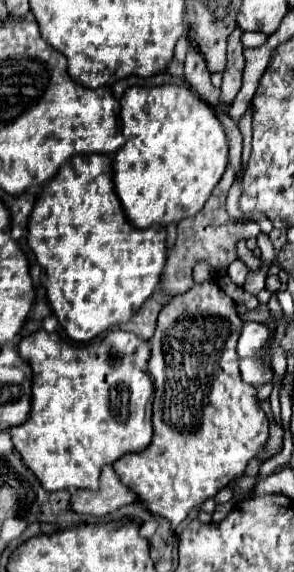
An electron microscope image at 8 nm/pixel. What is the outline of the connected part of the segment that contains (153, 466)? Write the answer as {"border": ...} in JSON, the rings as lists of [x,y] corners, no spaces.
{"border":[[[205,281],[205,283],[195,283],[187,293],[181,293],[177,297],[173,297],[159,313],[159,319],[157,319],[157,329],[155,329],[155,335],[151,337],[151,359],[149,359],[149,373],[153,377],[153,383],[155,383],[155,401],[153,401],[153,441],[149,443],[149,447],[145,447],[143,451],[139,453],[131,453],[131,455],[123,455],[121,459],[117,459],[113,463],[113,469],[117,471],[117,475],[121,477],[123,485],[127,485],[133,493],[137,493],[137,497],[147,505],[149,511],[153,511],[153,515],[159,515],[159,517],[165,517],[171,521],[171,527],[175,529],[187,515],[193,507],[201,505],[203,501],[215,497],[215,493],[219,489],[223,489],[233,477],[239,477],[245,473],[245,467],[247,463],[255,457],[255,453],[265,445],[267,437],[269,437],[269,419],[265,415],[265,411],[259,407],[257,403],[257,389],[243,383],[241,379],[241,373],[239,373],[239,367],[237,367],[237,339],[241,335],[241,327],[243,327],[243,319],[239,317],[237,313],[237,305],[231,297],[225,295],[225,291],[217,285],[217,281]]]}

